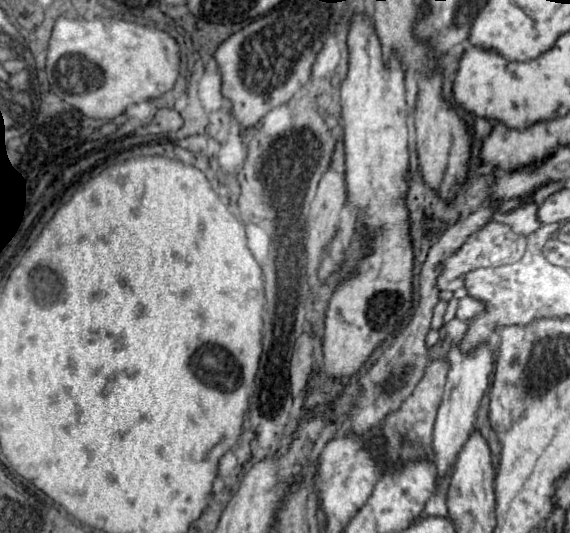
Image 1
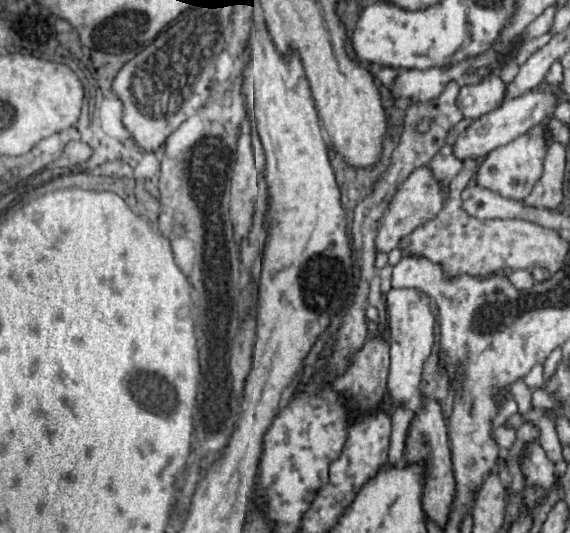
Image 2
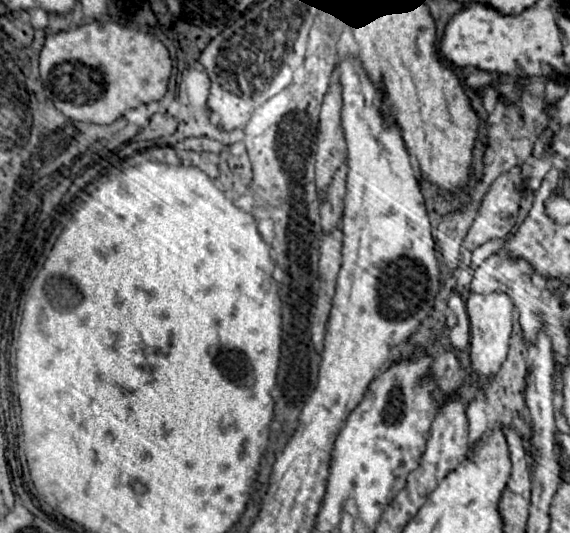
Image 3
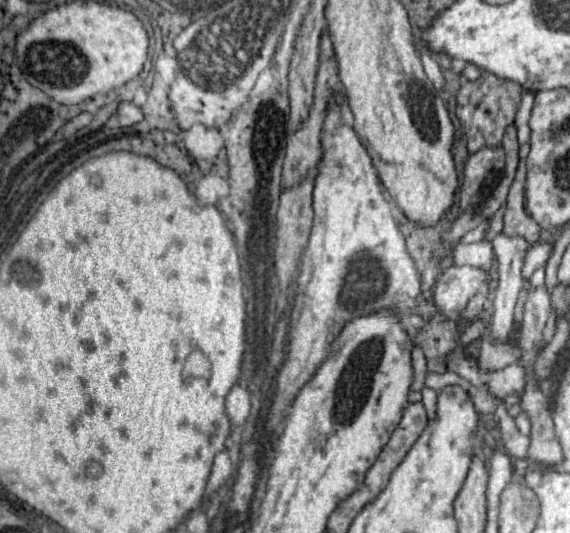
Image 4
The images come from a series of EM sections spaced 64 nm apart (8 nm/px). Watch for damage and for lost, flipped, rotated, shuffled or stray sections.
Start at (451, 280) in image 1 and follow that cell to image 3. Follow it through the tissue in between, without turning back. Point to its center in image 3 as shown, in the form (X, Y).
(498, 213)

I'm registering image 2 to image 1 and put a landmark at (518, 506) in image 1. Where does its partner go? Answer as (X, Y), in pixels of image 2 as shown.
(472, 445)

